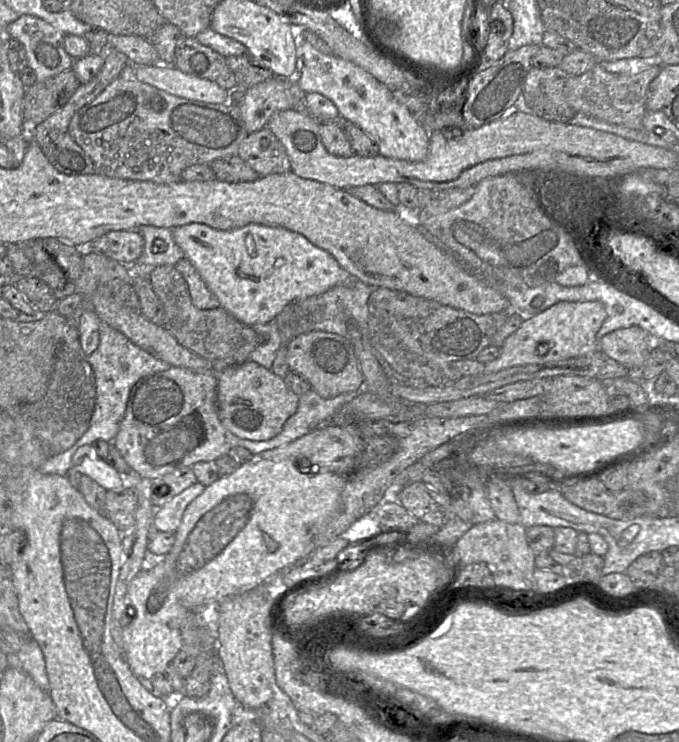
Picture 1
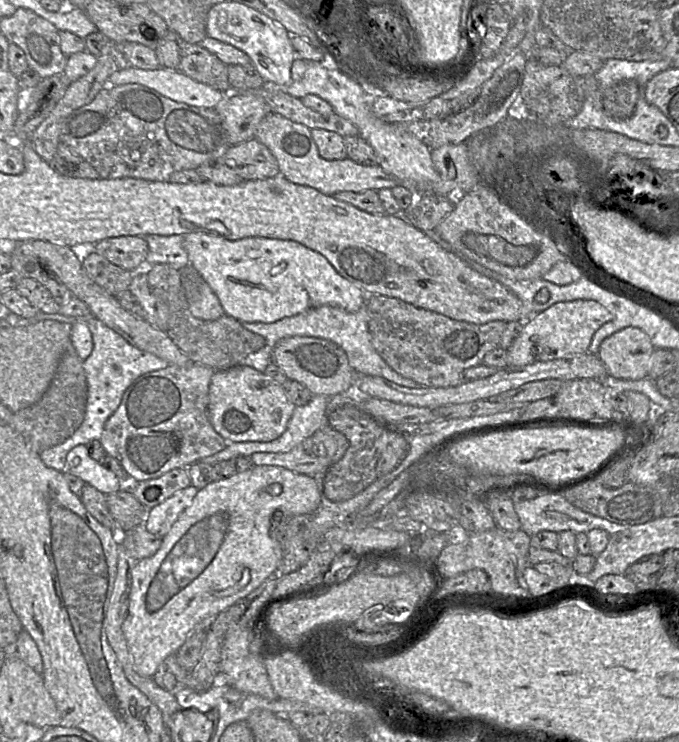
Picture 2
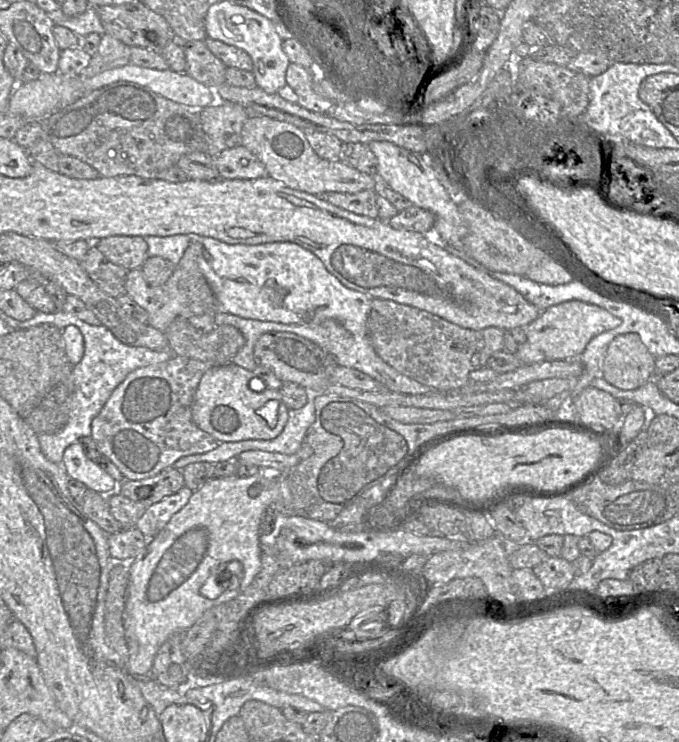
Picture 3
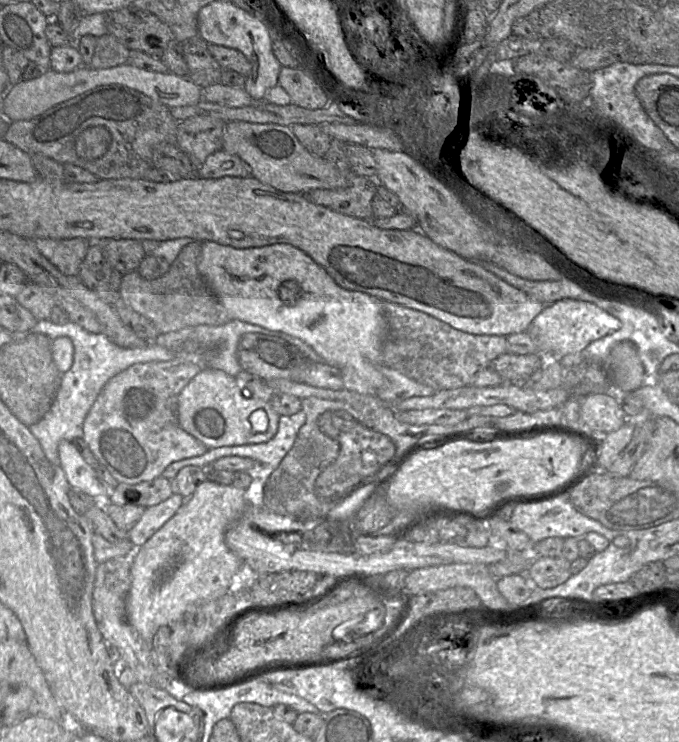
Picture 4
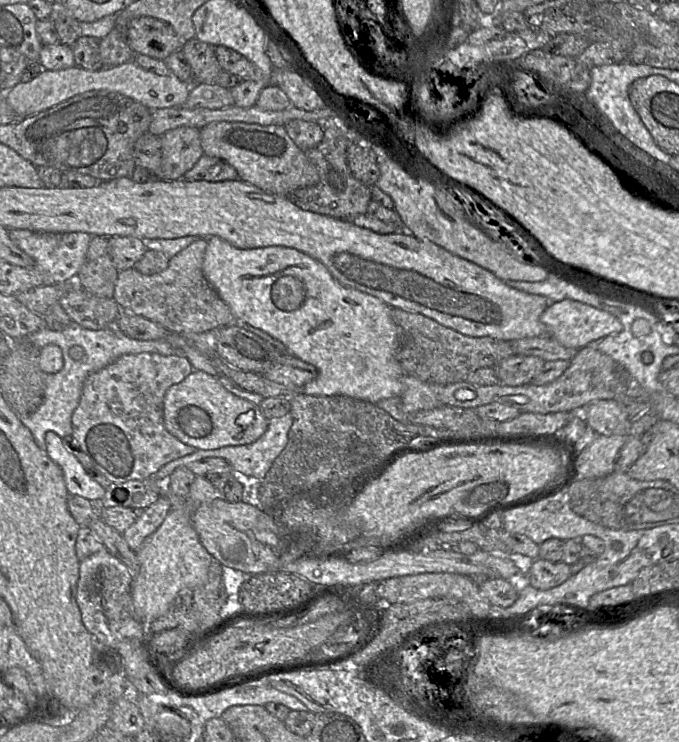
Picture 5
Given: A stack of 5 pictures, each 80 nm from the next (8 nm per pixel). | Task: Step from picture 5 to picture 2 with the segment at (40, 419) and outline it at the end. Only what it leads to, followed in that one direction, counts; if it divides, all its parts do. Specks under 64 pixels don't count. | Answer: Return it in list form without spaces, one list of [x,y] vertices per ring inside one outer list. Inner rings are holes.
[[[38,312],[31,318],[23,318],[10,313],[6,317],[5,322],[13,327],[25,327],[43,320],[54,320],[68,325],[83,322],[89,327],[93,338],[93,350],[90,356],[83,362],[83,368],[88,384],[87,419],[84,420],[80,428],[65,442],[48,448],[40,454],[41,460],[47,467],[60,472],[65,472],[66,457],[69,451],[78,445],[86,445],[91,441],[100,440],[106,422],[118,409],[127,388],[140,376],[155,370],[166,368],[170,363],[150,352],[133,346],[120,334],[109,328],[94,316],[71,317],[60,313],[47,314]]]

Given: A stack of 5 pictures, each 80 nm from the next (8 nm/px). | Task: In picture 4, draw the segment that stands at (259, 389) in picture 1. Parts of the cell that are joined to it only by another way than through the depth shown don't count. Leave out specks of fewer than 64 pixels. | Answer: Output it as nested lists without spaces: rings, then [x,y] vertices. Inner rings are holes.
[[[204,368],[181,391],[177,414],[180,426],[208,449],[268,442],[277,433],[280,419],[280,415],[272,408],[269,401],[245,397],[235,376],[213,368]]]

